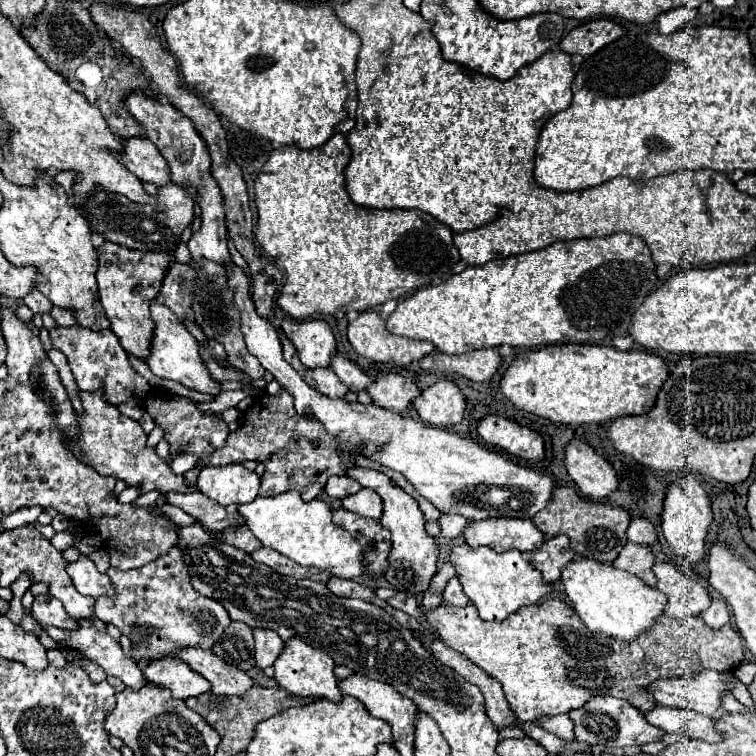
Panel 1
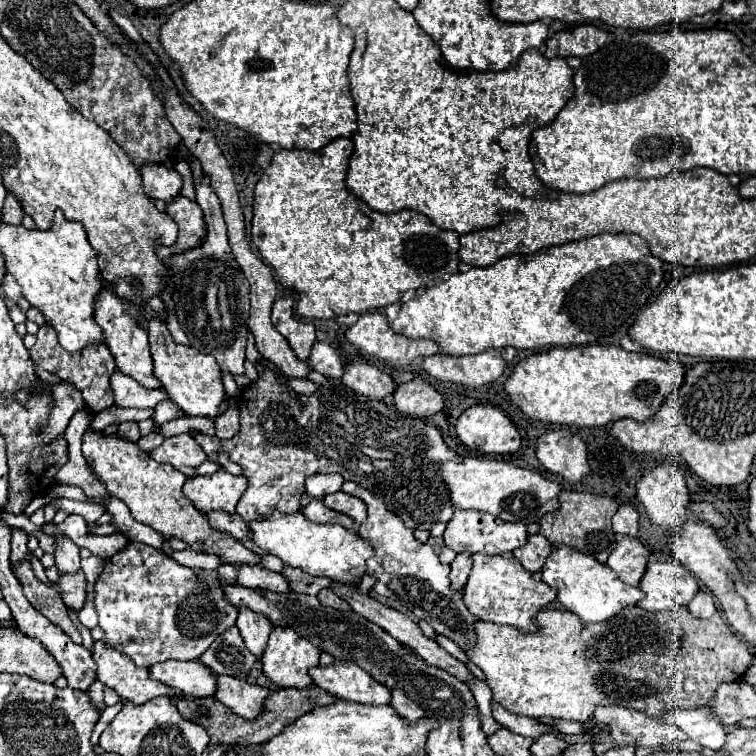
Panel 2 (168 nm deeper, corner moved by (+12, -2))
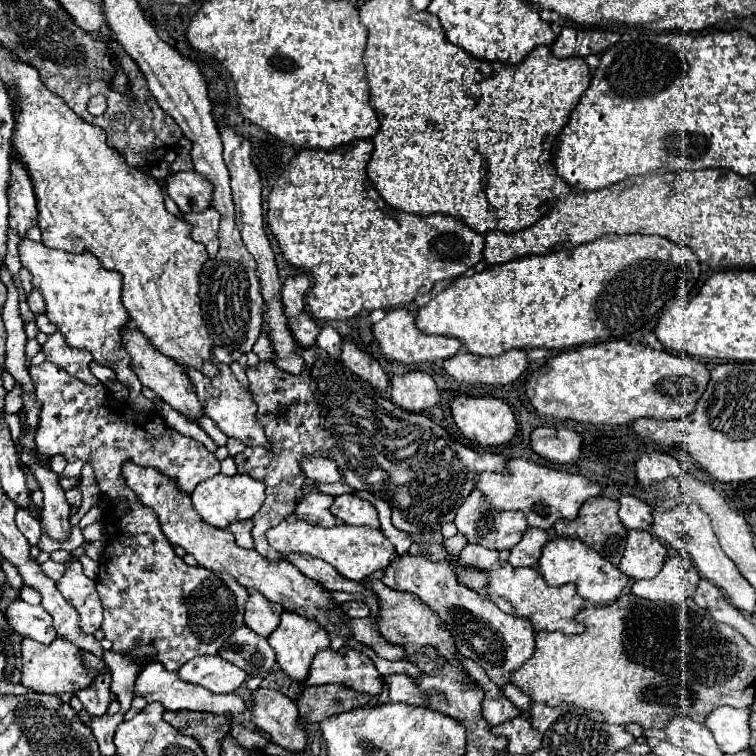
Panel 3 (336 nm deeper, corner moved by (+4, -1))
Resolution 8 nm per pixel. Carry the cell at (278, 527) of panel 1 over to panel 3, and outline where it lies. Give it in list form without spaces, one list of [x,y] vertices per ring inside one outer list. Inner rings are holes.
[[[300,519],[294,521],[284,521],[276,527],[270,527],[266,531],[268,543],[280,551],[280,553],[306,553],[310,557],[322,559],[330,563],[338,573],[352,581],[362,581],[370,573],[384,569],[390,563],[390,557],[394,555],[394,545],[388,541],[388,537],[382,533],[382,529],[372,529],[372,527],[356,527],[356,525],[346,525],[340,523],[338,527],[324,529],[316,525],[308,525]]]

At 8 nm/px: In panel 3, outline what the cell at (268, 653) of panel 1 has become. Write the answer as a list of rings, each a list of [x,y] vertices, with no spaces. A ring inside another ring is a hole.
[[[252,591],[246,601],[244,623],[256,635],[268,637],[278,627],[282,613],[284,613],[284,609],[280,607],[280,603],[272,603],[258,591]]]

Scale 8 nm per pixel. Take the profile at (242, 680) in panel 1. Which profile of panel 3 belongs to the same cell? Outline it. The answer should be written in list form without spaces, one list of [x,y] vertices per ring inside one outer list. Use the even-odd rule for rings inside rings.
[[[256,689],[250,711],[252,723],[266,731],[274,743],[292,751],[304,749],[306,731],[298,723],[298,711],[292,699],[274,689]]]

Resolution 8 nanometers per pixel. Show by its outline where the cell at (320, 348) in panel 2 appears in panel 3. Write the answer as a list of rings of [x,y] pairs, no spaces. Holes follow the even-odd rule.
[[[324,327],[318,335],[318,347],[324,349],[328,355],[338,357],[342,349],[342,337],[332,327]]]

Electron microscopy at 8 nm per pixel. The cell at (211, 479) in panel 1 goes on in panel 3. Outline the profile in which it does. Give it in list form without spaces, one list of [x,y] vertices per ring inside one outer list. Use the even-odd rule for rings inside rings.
[[[222,473],[206,479],[192,491],[192,503],[194,509],[200,513],[200,517],[214,525],[214,527],[228,527],[232,521],[250,519],[264,503],[264,483],[260,479],[252,479],[248,475],[236,473],[234,477],[226,477]]]

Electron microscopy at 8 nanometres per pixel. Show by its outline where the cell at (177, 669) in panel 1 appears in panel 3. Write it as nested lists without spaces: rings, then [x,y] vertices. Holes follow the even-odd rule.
[[[200,655],[184,663],[178,669],[178,677],[182,681],[202,685],[212,693],[232,693],[244,683],[246,673],[220,659],[220,655]]]

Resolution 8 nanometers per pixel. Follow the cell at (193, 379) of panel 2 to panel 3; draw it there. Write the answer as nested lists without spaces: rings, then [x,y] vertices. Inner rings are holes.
[[[216,363],[216,367],[218,367],[218,373],[212,379],[206,377],[206,375],[202,375],[200,371],[196,371],[192,367],[184,367],[188,379],[192,381],[192,385],[196,389],[196,395],[198,395],[198,399],[202,403],[204,413],[228,437],[234,437],[234,439],[242,441],[244,445],[264,445],[264,447],[268,447],[268,439],[264,435],[264,429],[256,423],[256,409],[258,407],[252,401],[250,393],[246,393],[242,389],[242,385],[236,381],[236,377],[232,375],[232,371],[230,371],[230,367],[226,363]]]

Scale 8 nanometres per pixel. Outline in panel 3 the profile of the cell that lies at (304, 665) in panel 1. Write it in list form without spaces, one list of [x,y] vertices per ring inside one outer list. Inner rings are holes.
[[[284,611],[284,613],[282,613],[282,619],[280,619],[280,625],[278,625],[276,631],[268,637],[268,643],[270,643],[270,647],[274,649],[276,661],[278,661],[278,665],[282,667],[282,671],[284,671],[288,677],[292,677],[294,681],[304,683],[304,679],[308,677],[310,663],[312,663],[314,655],[316,655],[318,651],[330,647],[330,637],[328,637],[328,633],[326,633],[326,629],[322,629],[316,621],[310,621],[310,619],[300,617],[300,615],[296,615],[296,613]]]

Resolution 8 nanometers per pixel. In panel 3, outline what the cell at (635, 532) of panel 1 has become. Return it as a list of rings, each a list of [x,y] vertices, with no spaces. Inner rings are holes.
[[[632,495],[620,497],[618,515],[620,515],[626,529],[644,531],[652,523],[652,507],[646,501],[640,501],[638,497],[632,497]]]

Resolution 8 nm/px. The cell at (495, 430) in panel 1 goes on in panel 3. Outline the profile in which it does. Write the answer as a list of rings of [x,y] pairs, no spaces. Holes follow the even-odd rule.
[[[456,397],[450,409],[464,437],[482,447],[506,445],[518,431],[512,409],[496,397]]]

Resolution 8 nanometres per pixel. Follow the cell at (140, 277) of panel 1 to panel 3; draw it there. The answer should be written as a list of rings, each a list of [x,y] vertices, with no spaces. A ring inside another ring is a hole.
[[[124,327],[122,329],[122,343],[124,343],[124,349],[128,351],[128,355],[132,357],[130,367],[138,375],[138,379],[142,381],[144,387],[152,389],[172,409],[188,415],[190,419],[196,419],[198,415],[204,413],[202,407],[200,407],[200,401],[196,399],[196,393],[192,391],[192,383],[188,383],[188,379],[184,375],[184,367],[180,367],[174,359],[170,359],[170,357],[162,355],[160,351],[156,351],[154,345],[150,343],[150,339],[146,335],[142,335],[142,331],[132,329],[132,327]]]

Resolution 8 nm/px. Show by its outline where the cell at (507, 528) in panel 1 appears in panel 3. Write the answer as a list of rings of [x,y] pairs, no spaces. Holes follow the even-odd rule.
[[[476,489],[460,505],[454,523],[456,523],[458,531],[468,539],[468,543],[482,545],[486,549],[496,549],[496,551],[512,549],[522,539],[524,531],[528,529],[528,523],[526,523],[524,515],[520,515],[520,511],[504,511],[504,513],[492,511],[492,507],[488,507],[488,503],[484,503],[484,497]]]

